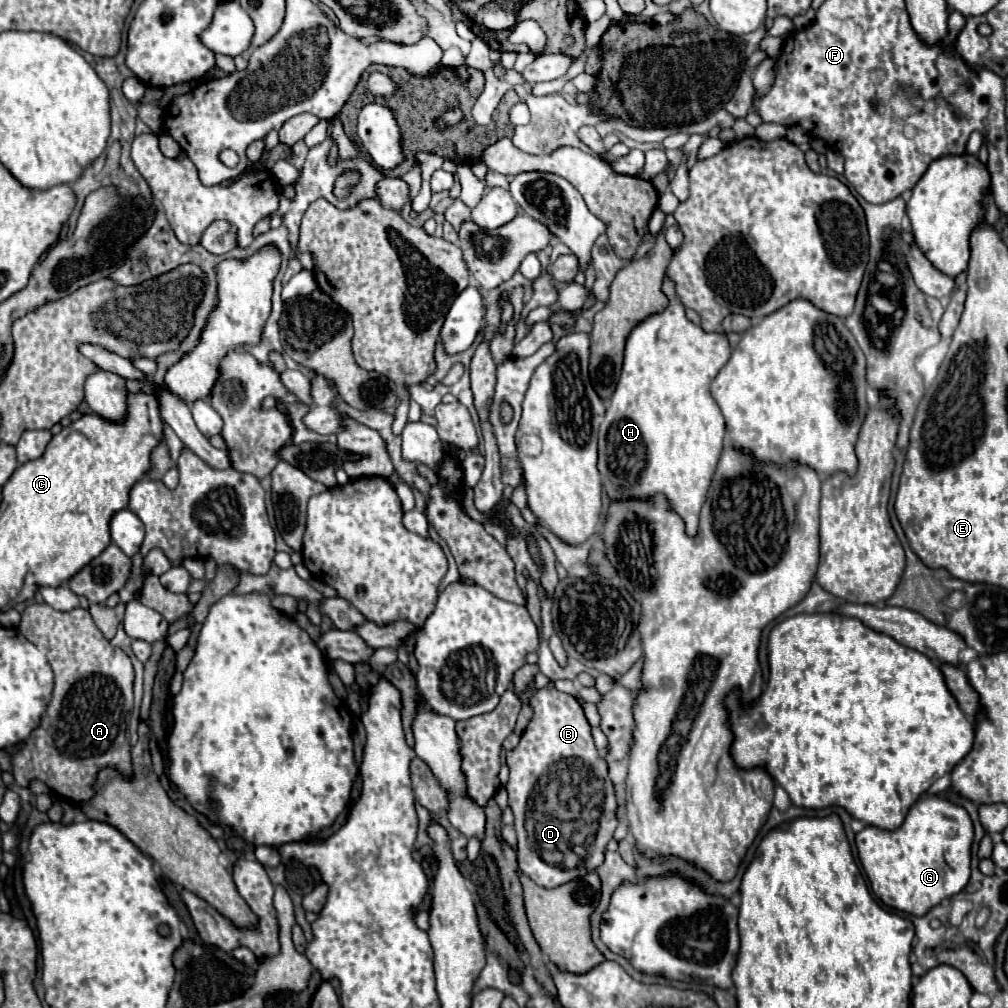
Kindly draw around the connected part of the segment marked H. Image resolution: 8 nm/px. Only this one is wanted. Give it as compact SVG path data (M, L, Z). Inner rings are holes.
M671 279L663 281L663 291L669 297L669 307L663 313L641 321L627 339L623 371L599 427L597 467L603 489L611 501L625 501L629 497L647 501L653 495L665 495L669 511L677 513L685 521L687 535L695 537L699 529L699 513L707 499L711 477L721 457L725 439L725 419L709 393L709 385L729 361L731 347L725 335L705 333L699 325L685 317L685 307L675 295Z

